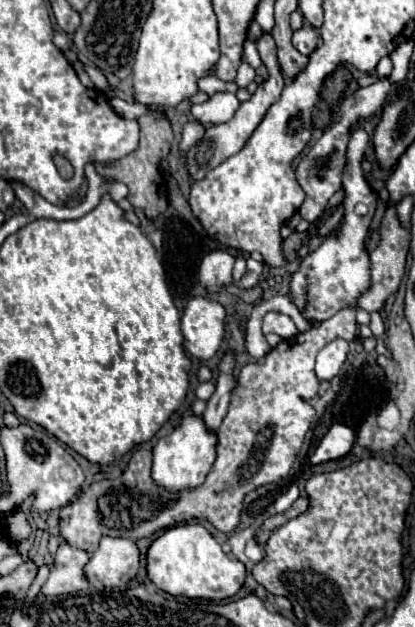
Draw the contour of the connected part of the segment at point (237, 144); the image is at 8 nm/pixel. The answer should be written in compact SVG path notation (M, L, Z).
M263 32L257 40L257 50L259 50L259 56L269 72L269 78L257 86L257 90L253 92L253 96L243 102L239 106L239 110L235 112L235 116L223 124L217 124L217 126L209 126L205 130L205 136L189 150L187 154L187 170L189 170L189 176L193 180L201 180L211 168L219 166L223 160L227 160L229 156L233 156L235 152L239 152L243 148L243 144L247 142L247 138L253 134L253 130L257 128L257 124L263 120L265 112L269 110L271 104L275 104L279 100L279 94L283 90L283 74L281 74L281 66L279 66L279 60L277 60L277 48L275 48L275 40L269 32Z

